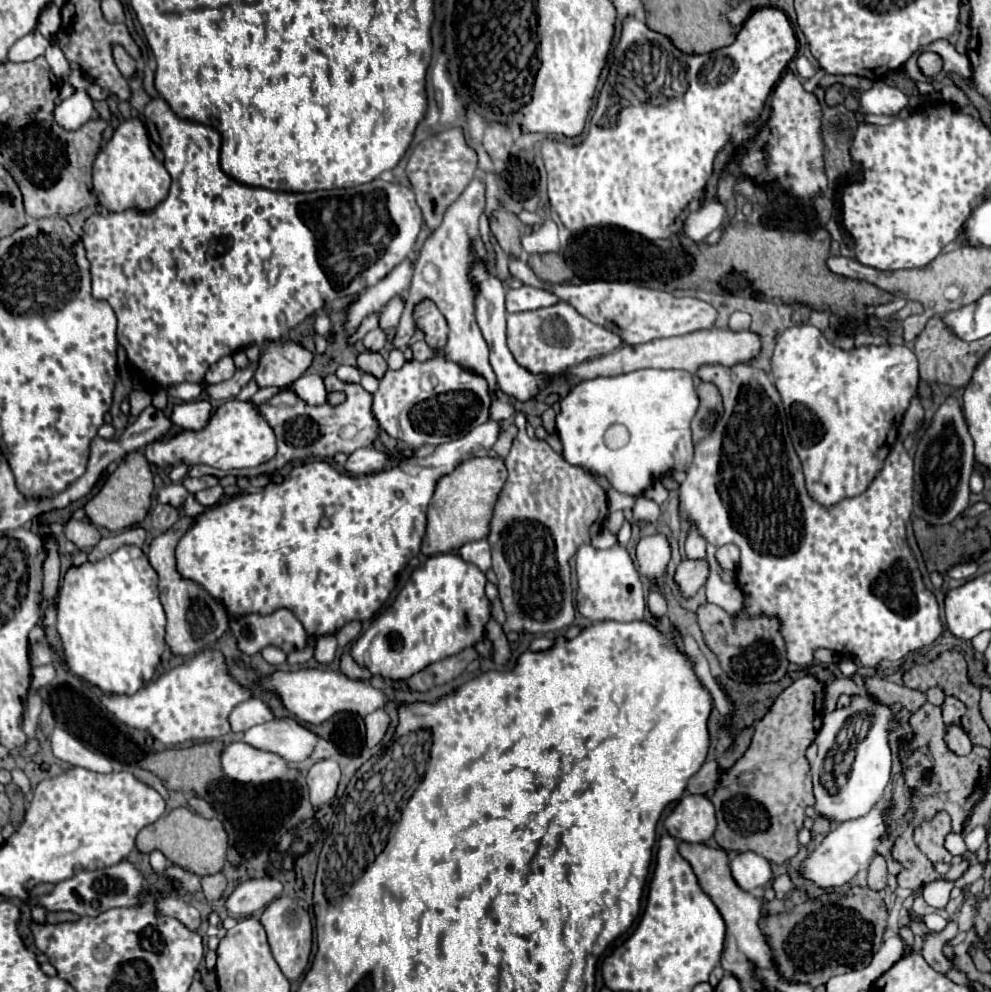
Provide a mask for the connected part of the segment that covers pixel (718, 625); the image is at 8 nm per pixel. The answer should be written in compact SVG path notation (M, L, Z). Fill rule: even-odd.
M703 603L697 609L697 619L705 643L719 657L721 667L733 681L741 683L771 683L785 677L789 669L789 659L785 653L785 637L781 633L781 619L771 615L749 617L745 611L739 611L737 617L731 617L723 607Z

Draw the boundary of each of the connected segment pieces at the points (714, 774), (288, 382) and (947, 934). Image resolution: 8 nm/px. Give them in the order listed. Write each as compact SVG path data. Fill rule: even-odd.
M707 761L691 779L689 779L689 793L695 795L703 795L703 797L711 797L715 787L717 787L719 775L718 765L715 761Z
M293 341L267 343L255 371L255 381L259 387L291 387L305 375L311 363L313 353Z
M949 921L947 927L941 933L931 933L929 939L925 941L923 949L921 949L925 961L939 973L947 973L947 971L951 971L955 967L955 961L949 959L945 955L945 951L943 951L945 941L953 939L955 935L957 935L957 925L955 925L955 921Z

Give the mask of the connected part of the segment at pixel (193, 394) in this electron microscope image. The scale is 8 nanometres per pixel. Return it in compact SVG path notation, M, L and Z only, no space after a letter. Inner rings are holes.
M181 383L181 385L175 385L169 389L169 395L173 397L179 397L183 401L197 401L203 393L203 387L201 385L195 385L195 383Z

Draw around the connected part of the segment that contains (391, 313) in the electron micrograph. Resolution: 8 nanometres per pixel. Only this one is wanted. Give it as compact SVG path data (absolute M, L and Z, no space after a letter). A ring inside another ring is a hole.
M397 295L397 297L393 297L393 299L391 299L391 301L385 305L385 309L383 309L379 325L381 325L383 329L391 329L391 327L395 327L395 325L399 323L399 319L401 319L403 307L405 307L403 299L401 299L399 295Z

